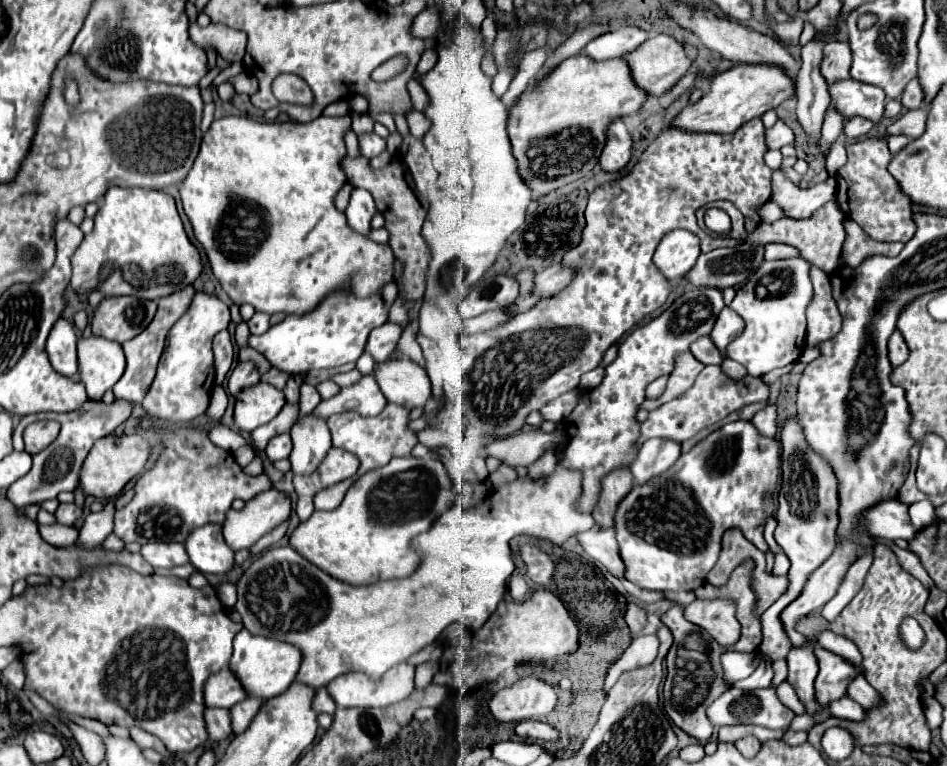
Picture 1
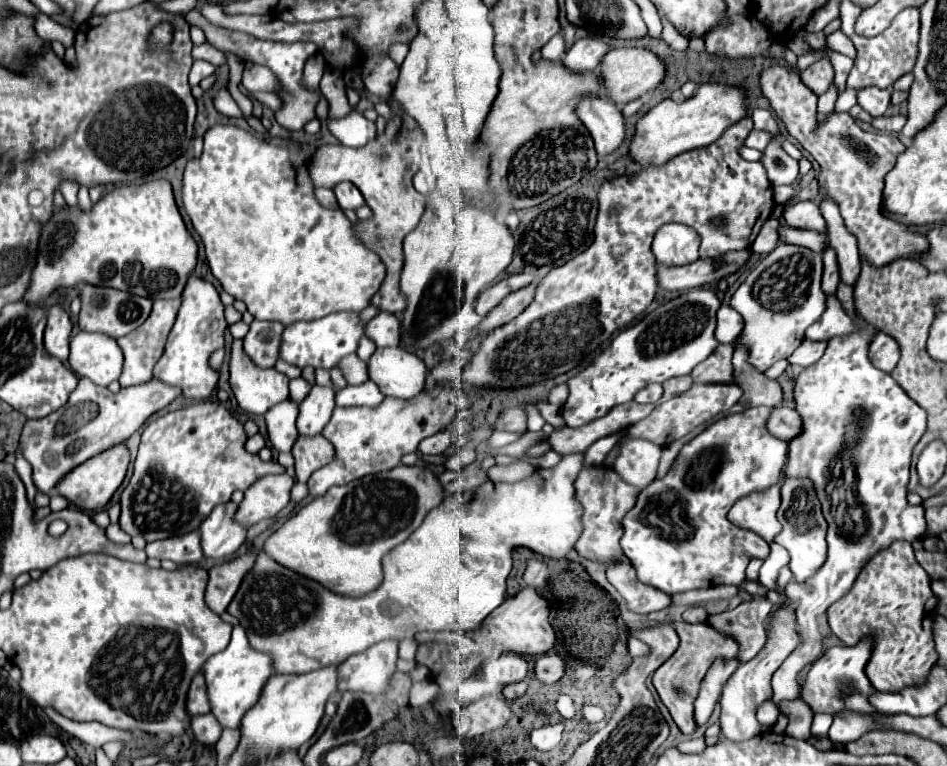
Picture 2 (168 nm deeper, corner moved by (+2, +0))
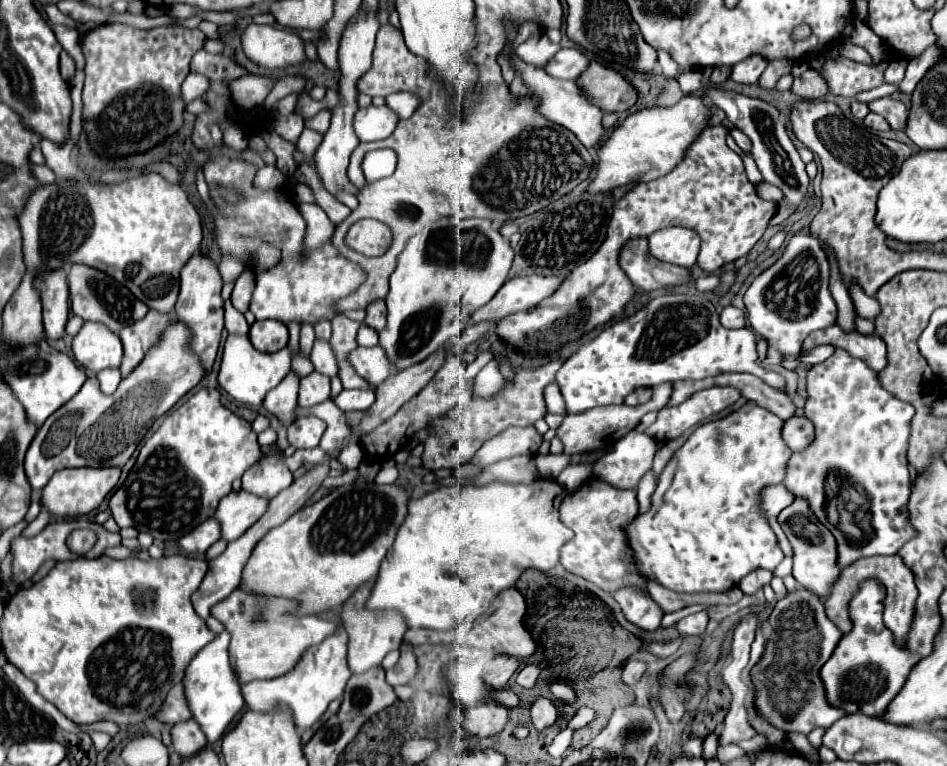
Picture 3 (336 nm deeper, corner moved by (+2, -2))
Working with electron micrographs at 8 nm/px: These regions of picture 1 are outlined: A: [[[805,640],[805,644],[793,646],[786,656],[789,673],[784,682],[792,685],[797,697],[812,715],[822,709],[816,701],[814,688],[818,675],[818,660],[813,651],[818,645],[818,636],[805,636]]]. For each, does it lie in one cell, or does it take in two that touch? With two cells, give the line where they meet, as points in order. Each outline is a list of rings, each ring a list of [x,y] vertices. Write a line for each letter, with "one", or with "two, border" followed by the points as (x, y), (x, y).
A: one

